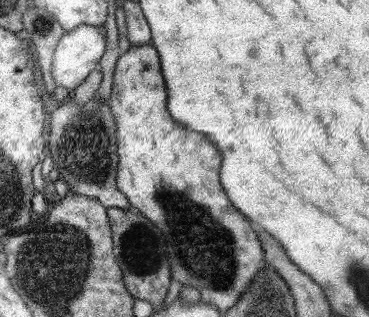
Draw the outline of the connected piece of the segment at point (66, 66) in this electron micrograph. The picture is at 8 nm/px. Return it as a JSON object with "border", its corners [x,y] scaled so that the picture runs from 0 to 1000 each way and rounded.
{"border":[[[222,82],[173,101],[152,139],[138,186],[138,243],[149,274],[192,287],[225,262],[247,224],[266,215],[266,189],[285,158],[276,85]]]}

